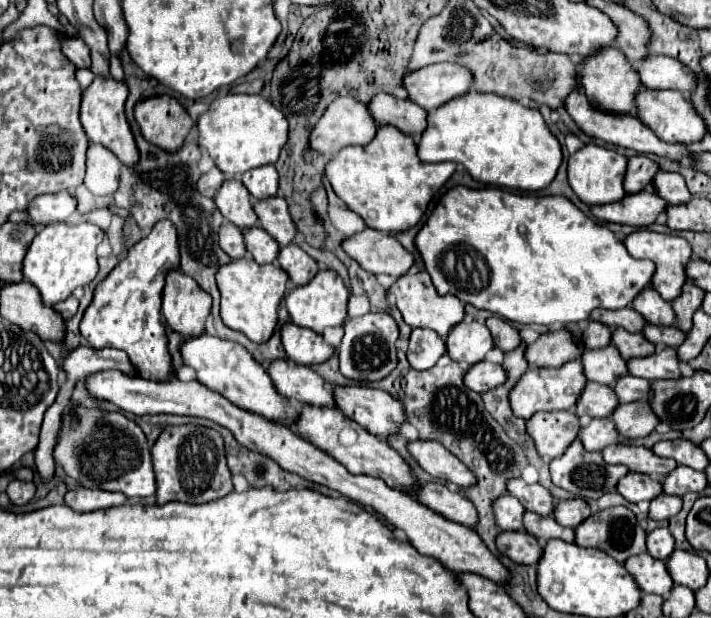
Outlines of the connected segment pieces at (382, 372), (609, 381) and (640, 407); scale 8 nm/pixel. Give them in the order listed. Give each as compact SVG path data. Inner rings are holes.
M365 314L359 318L349 318L345 322L345 336L341 340L339 346L339 366L341 366L341 374L349 380L357 380L357 382L379 382L383 380L395 366L397 366L397 348L395 342L399 340L399 328L397 322L387 314Z
M613 344L605 350L585 350L581 362L585 366L585 376L591 382L599 382L605 386L615 386L621 376L629 374L627 360Z
M631 402L631 404L619 404L611 418L623 438L637 440L649 436L655 426L659 424L659 418L651 410L649 402Z

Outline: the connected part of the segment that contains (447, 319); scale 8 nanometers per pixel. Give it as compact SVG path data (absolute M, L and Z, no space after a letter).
M417 272L417 274L405 274L405 276L401 276L387 290L387 296L389 296L389 302L393 302L401 310L405 322L411 328L431 328L441 338L447 338L447 334L451 332L451 328L465 320L465 306L463 306L463 302L457 296L453 296L453 294L439 296L437 290L435 290L435 286L433 286L433 282L431 282L431 276L427 272Z

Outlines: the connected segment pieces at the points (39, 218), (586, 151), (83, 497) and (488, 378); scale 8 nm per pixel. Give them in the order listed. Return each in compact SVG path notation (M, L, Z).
M69 192L57 194L43 194L37 196L29 204L31 222L35 224L51 224L51 222L65 222L77 210L77 198Z
M587 144L581 150L577 150L573 156L569 156L569 184L575 190L575 194L589 206L599 206L599 204L611 204L619 202L627 192L623 188L623 178L627 170L627 158L621 156L615 150L601 148L595 144Z
M75 488L69 490L65 496L65 504L77 512L95 512L103 508L121 506L127 502L127 496L121 492L105 492L105 490L89 490L89 488Z
M479 362L475 364L467 374L465 374L465 386L469 386L471 390L485 394L491 388L497 388L501 384L507 382L507 372L499 363Z

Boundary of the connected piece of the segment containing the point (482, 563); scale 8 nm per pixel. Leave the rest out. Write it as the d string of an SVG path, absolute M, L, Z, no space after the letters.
M105 370L105 372L97 372L97 374L87 376L85 388L89 390L89 394L93 398L107 400L107 402L111 402L111 404L119 406L121 410L135 414L135 416L177 414L177 416L195 416L195 418L213 420L219 426L229 428L239 444L243 444L251 450L257 450L261 454L267 454L283 470L295 472L305 480L311 480L315 484L337 490L343 496L347 496L347 498L351 498L363 506L371 506L389 524L393 524L395 528L401 528L407 534L409 542L421 554L441 560L445 564L445 568L451 570L453 574L471 572L471 574L479 574L483 578L489 578L497 584L507 584L511 578L509 570L485 546L485 542L479 538L479 534L473 528L449 522L441 514L419 504L415 498L411 498L407 494L397 494L397 490L389 490L389 486L385 486L385 482L381 482L379 478L351 474L343 464L339 464L335 458L331 458L329 454L325 454L323 450L313 446L311 442L297 436L293 430L285 430L283 426L273 426L273 422L265 422L265 418L253 418L251 414L245 414L245 410L237 410L237 406L233 406L231 402L225 402L225 398L221 398L221 394L213 394L211 390L207 390L199 382L173 380L173 382L159 384L159 382L143 380L139 376L129 376L129 374L119 372L119 370Z

